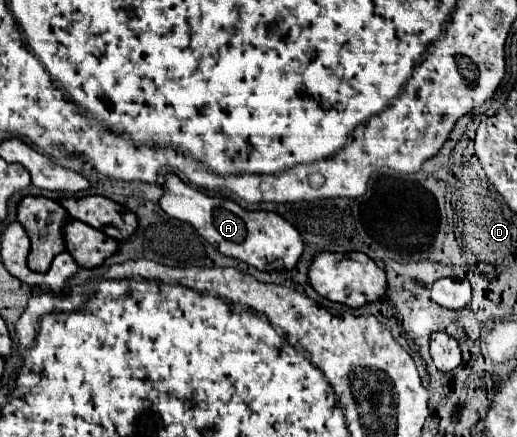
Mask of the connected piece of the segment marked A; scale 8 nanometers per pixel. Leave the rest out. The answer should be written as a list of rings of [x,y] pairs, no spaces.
[[[167,175],[165,195],[159,205],[169,217],[191,223],[197,233],[223,255],[245,261],[259,271],[267,271],[267,265],[277,259],[283,259],[287,269],[295,269],[297,261],[305,251],[299,231],[277,213],[245,210],[230,199],[205,195],[199,189],[183,183],[177,175]]]

